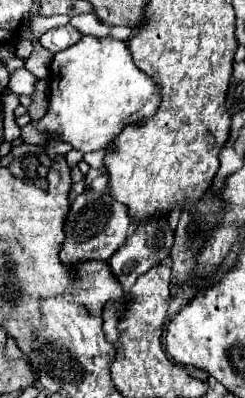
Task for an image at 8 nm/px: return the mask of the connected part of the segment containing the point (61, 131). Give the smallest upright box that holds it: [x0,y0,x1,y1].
[22,36,160,154]

